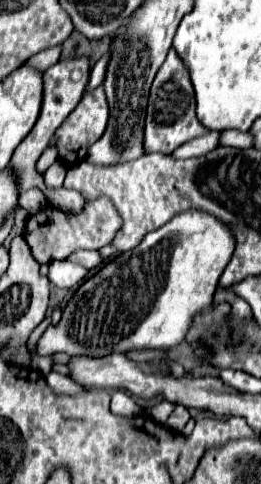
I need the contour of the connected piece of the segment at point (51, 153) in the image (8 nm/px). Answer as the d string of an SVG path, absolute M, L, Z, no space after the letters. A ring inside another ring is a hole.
M51 143L45 151L43 151L43 155L41 155L41 161L39 161L39 171L43 173L51 163L55 163L55 159L57 159L57 143Z

